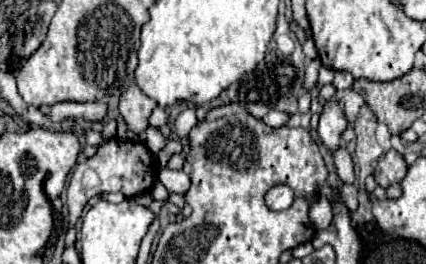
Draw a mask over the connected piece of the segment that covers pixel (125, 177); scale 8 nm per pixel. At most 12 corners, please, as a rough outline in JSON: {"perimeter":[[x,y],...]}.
{"perimeter":[[106,140],[68,186],[74,226],[96,194],[132,198],[156,182],[154,154],[140,142]]}

